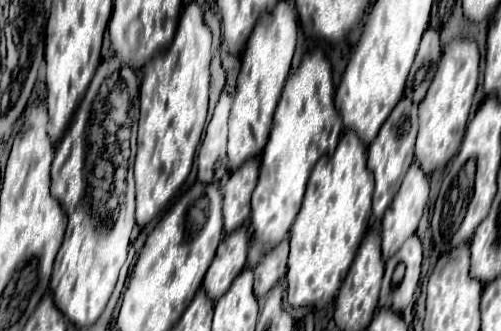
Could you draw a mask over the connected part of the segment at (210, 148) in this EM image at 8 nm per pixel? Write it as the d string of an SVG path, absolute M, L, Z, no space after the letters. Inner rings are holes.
M223 88L215 104L213 116L209 120L203 144L199 148L199 156L197 156L197 168L199 168L201 182L211 182L215 178L215 164L219 158L223 158L225 144L227 144L229 110L231 110L231 94L227 88Z

